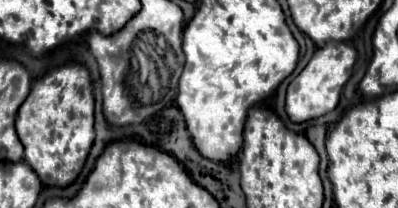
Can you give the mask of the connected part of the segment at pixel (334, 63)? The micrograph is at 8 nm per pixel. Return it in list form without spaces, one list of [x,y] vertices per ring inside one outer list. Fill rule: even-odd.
[[[330,42],[322,48],[318,48],[314,52],[312,60],[302,70],[302,74],[298,74],[288,86],[286,112],[288,112],[290,120],[296,124],[302,124],[302,122],[308,122],[308,120],[314,120],[314,118],[320,118],[320,116],[332,112],[340,102],[342,88],[352,74],[354,62],[356,62],[356,50],[346,42]]]

